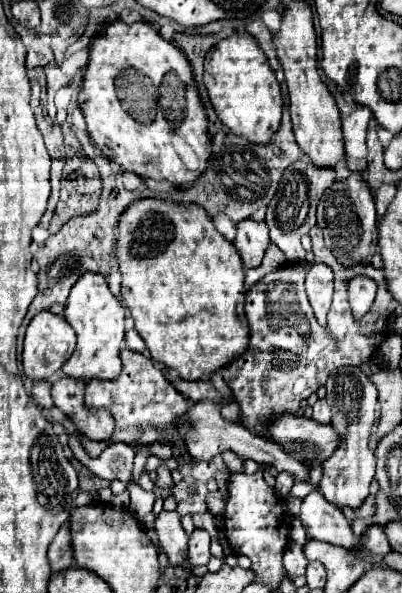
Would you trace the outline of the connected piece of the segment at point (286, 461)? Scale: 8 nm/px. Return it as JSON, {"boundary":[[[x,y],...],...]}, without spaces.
{"boundary":[[[199,401],[197,405],[193,405],[193,409],[189,409],[189,413],[185,413],[185,417],[189,417],[189,421],[193,421],[193,429],[195,429],[193,437],[189,437],[189,441],[185,443],[189,453],[195,459],[211,459],[211,457],[219,455],[221,451],[231,449],[241,459],[253,459],[257,463],[271,463],[277,467],[277,471],[289,471],[295,475],[297,481],[305,481],[309,477],[309,467],[299,463],[295,457],[287,455],[279,445],[273,445],[273,441],[267,441],[265,437],[253,435],[243,425],[235,425],[235,423],[225,421],[219,413],[219,405],[213,401]]]}

